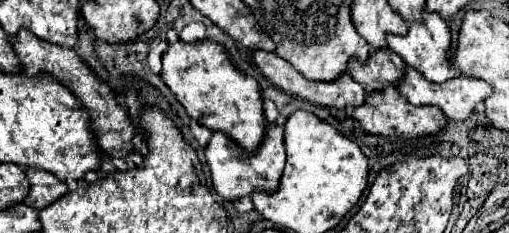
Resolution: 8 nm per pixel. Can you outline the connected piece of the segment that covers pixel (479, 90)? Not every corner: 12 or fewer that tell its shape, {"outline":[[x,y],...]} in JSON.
{"outline":[[407,67],[397,87],[413,105],[465,121],[491,93],[481,79],[431,83]]}

